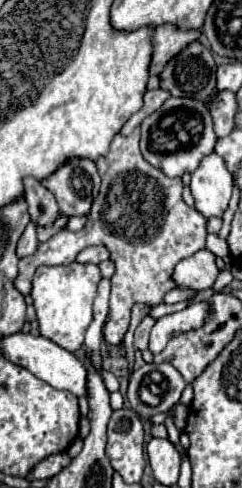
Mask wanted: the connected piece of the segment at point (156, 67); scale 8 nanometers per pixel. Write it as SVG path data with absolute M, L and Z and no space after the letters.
M159 26L159 30L153 30L151 44L153 44L153 56L149 64L149 74L157 76L165 68L165 64L179 54L189 42L199 38L199 30L195 34L183 34L183 30L175 30L175 26Z

